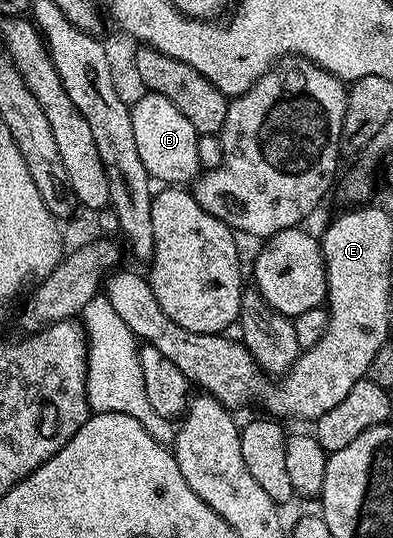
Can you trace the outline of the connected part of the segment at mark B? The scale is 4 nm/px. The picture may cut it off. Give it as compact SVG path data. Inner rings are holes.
M148 91L142 95L131 108L131 121L137 154L141 154L147 175L163 186L190 185L201 172L199 133L193 130L193 122L189 122L189 118L185 118L185 114L181 114L173 102L169 102L169 98Z

